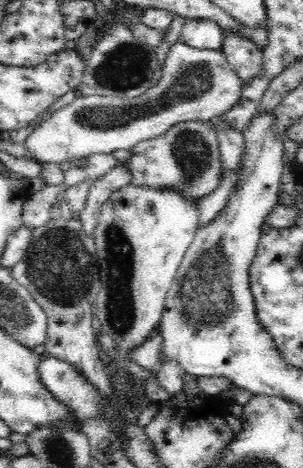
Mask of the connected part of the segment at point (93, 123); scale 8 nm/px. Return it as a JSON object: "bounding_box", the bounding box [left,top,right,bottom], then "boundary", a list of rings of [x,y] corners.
{"bounding_box":[23,40,241,165],"boundary":[[[179,40],[170,47],[162,76],[146,92],[132,98],[102,95],[76,97],[70,104],[55,110],[28,134],[23,142],[25,152],[41,165],[130,150],[144,140],[166,134],[180,122],[213,122],[238,102],[241,84],[221,50],[197,50]]]}

